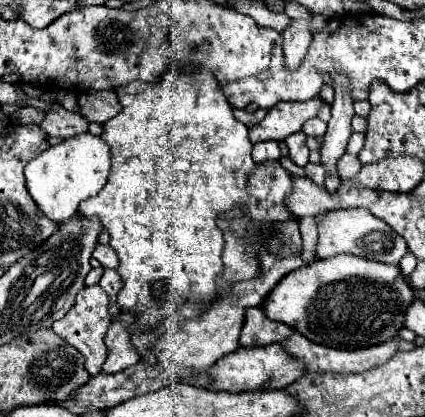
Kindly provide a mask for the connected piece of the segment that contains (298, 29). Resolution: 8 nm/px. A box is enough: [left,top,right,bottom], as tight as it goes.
[282,19,312,69]

